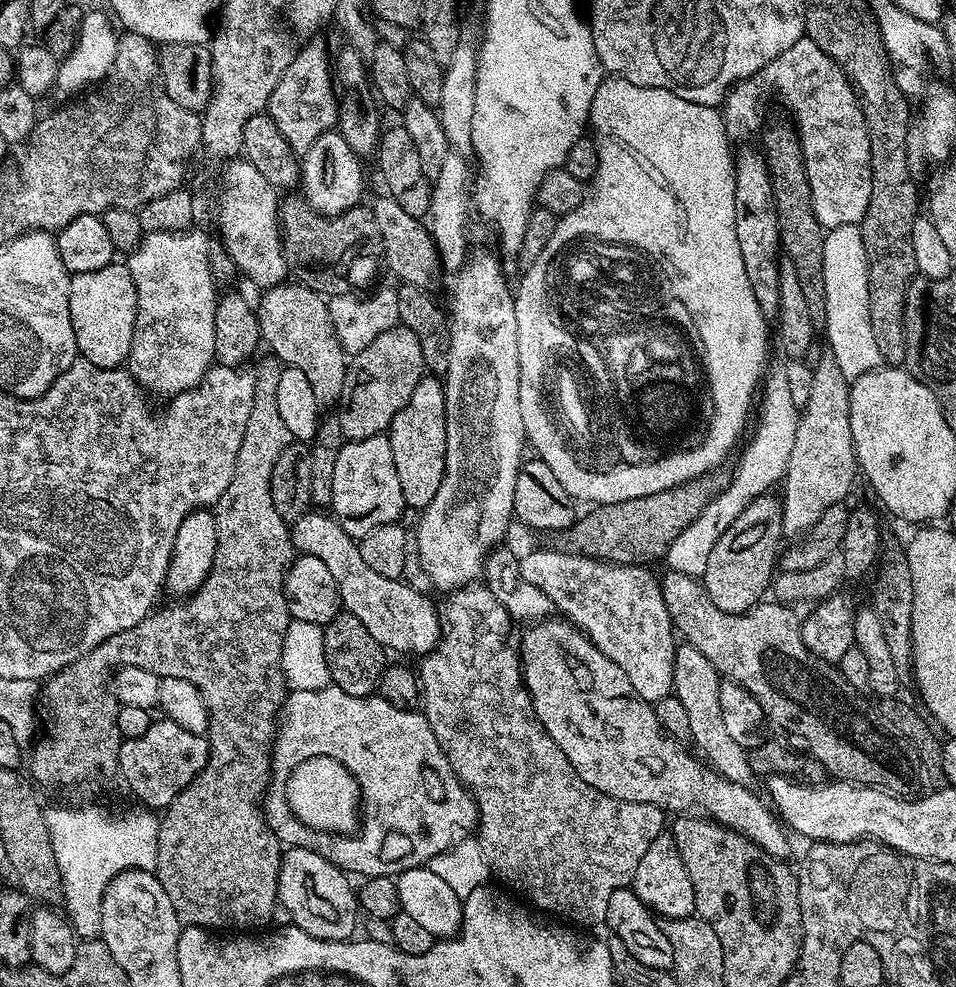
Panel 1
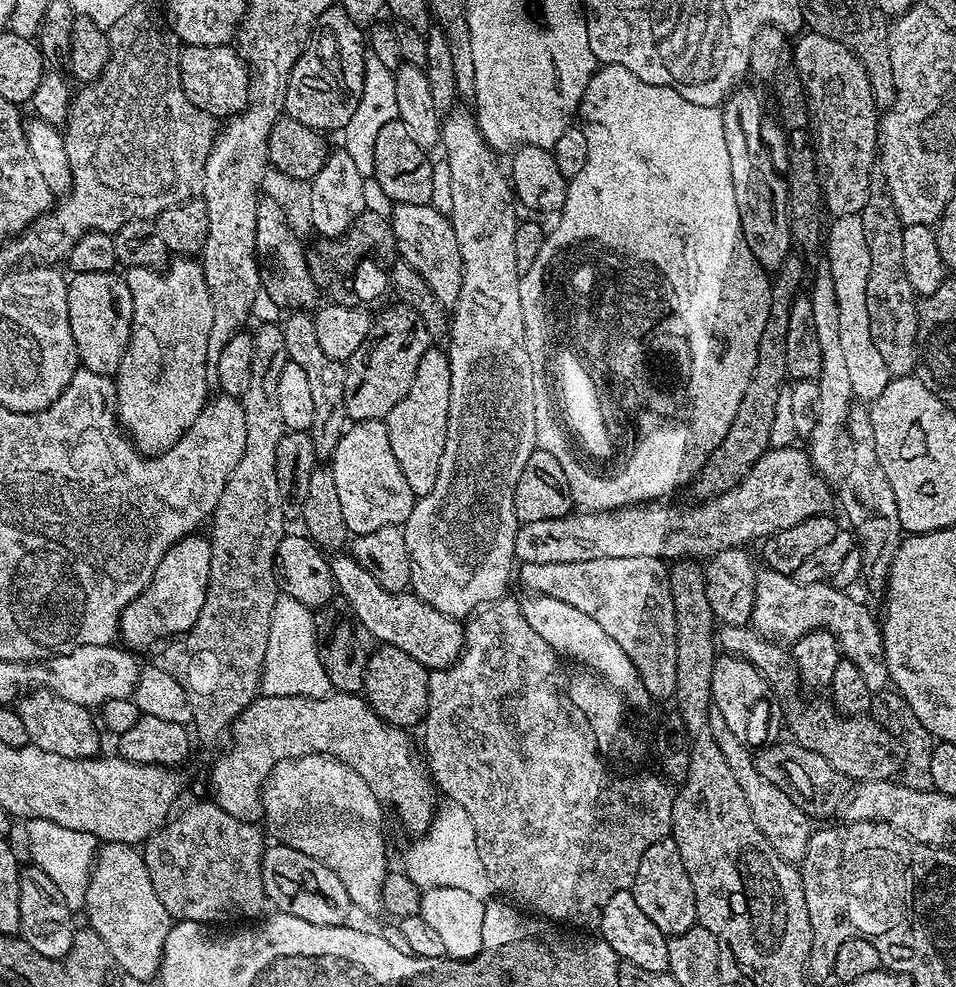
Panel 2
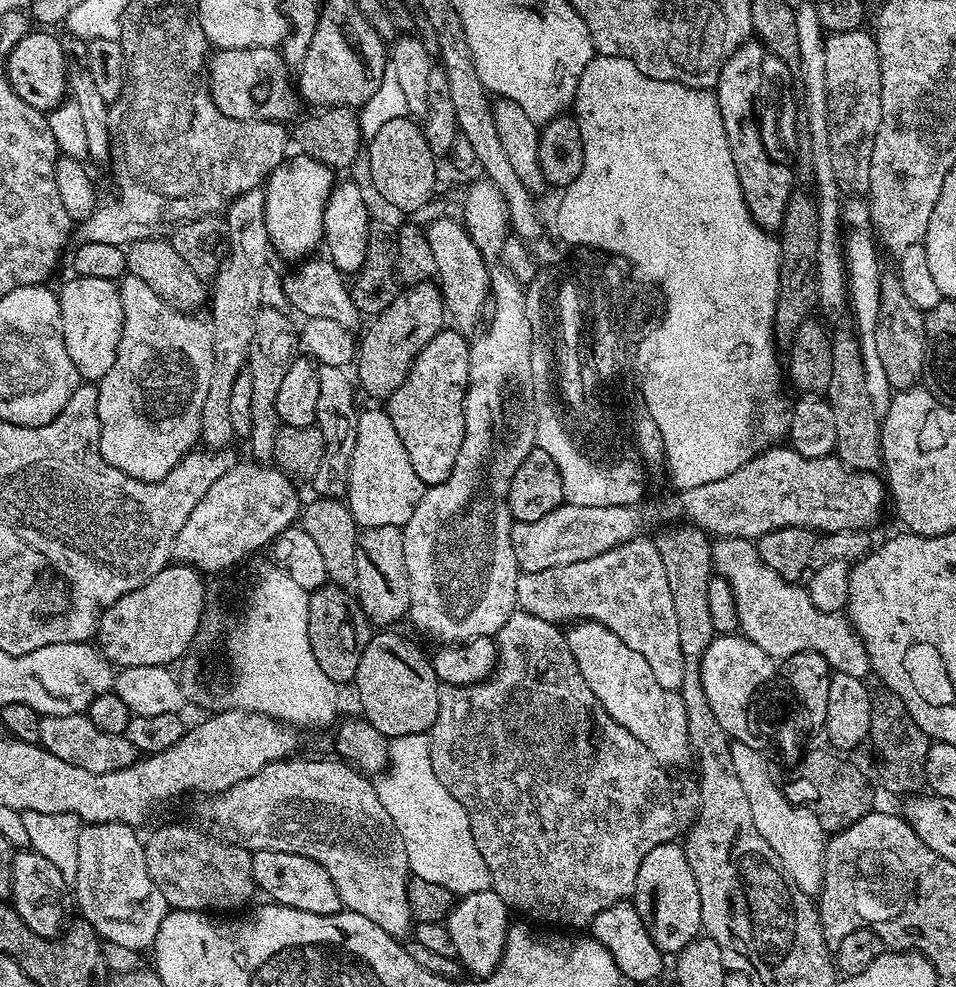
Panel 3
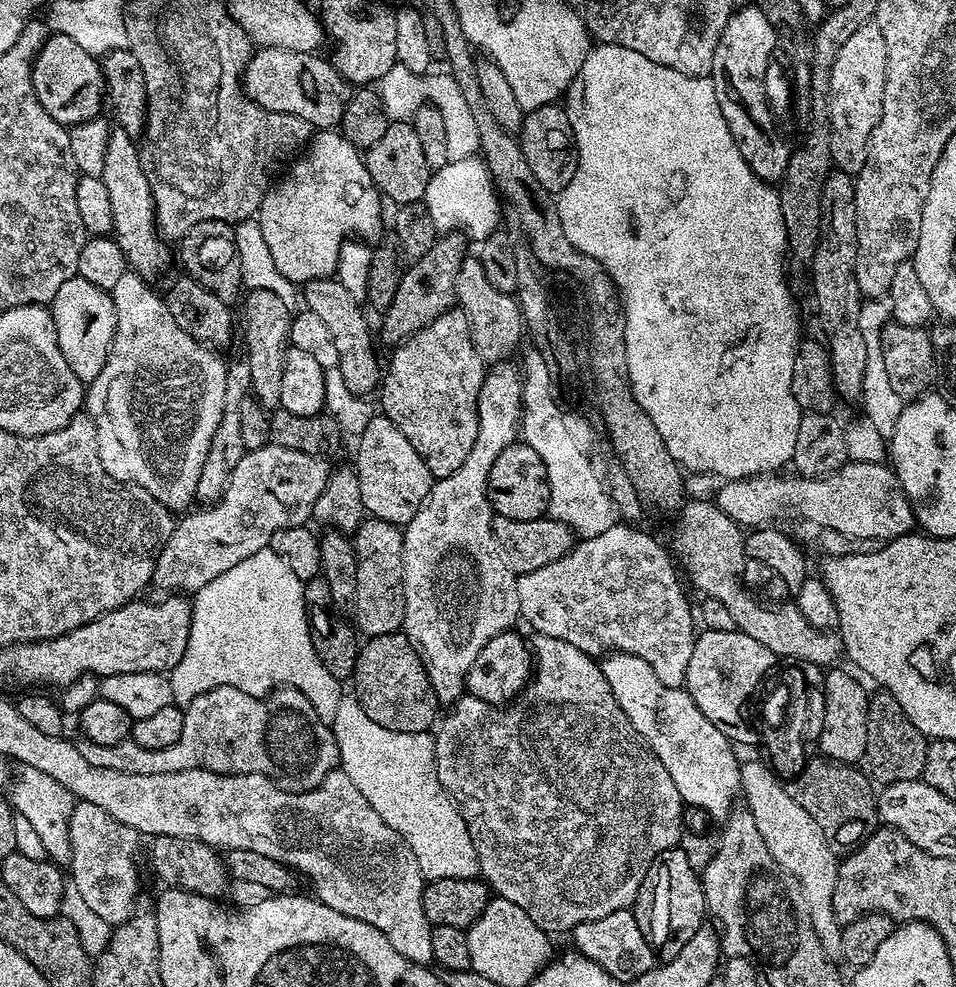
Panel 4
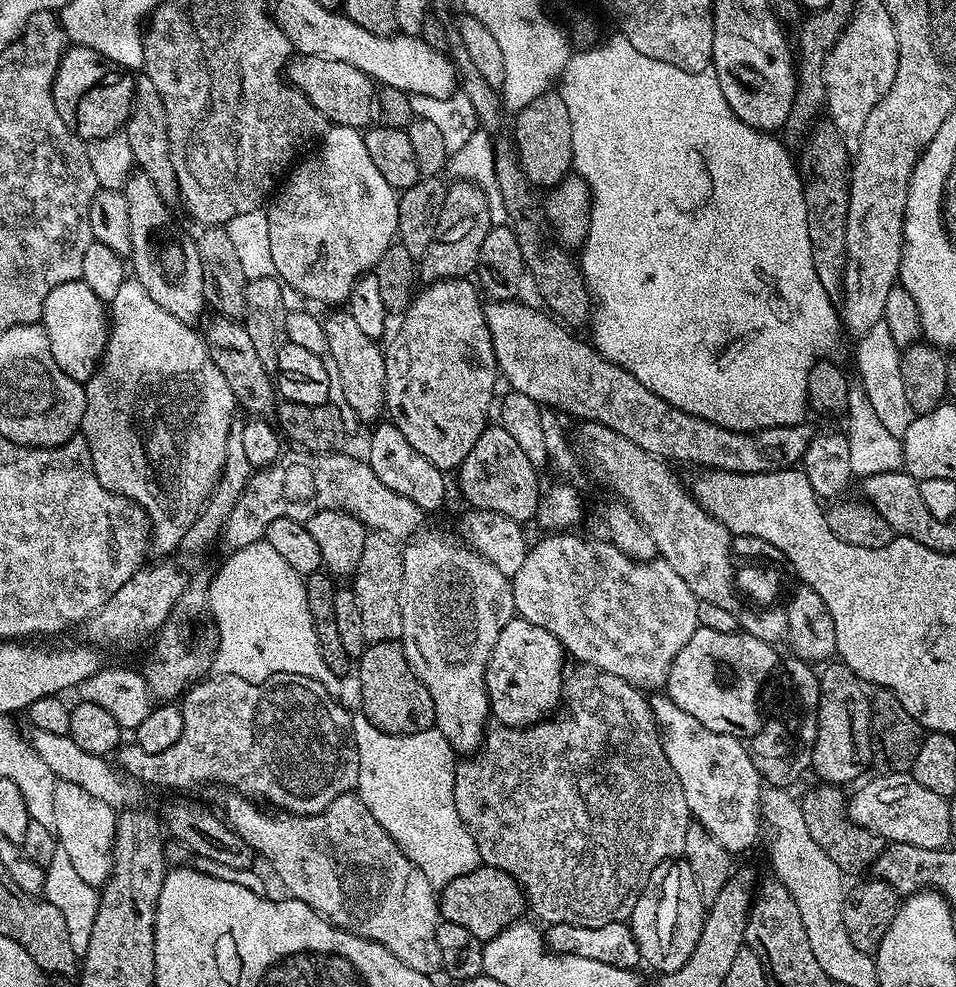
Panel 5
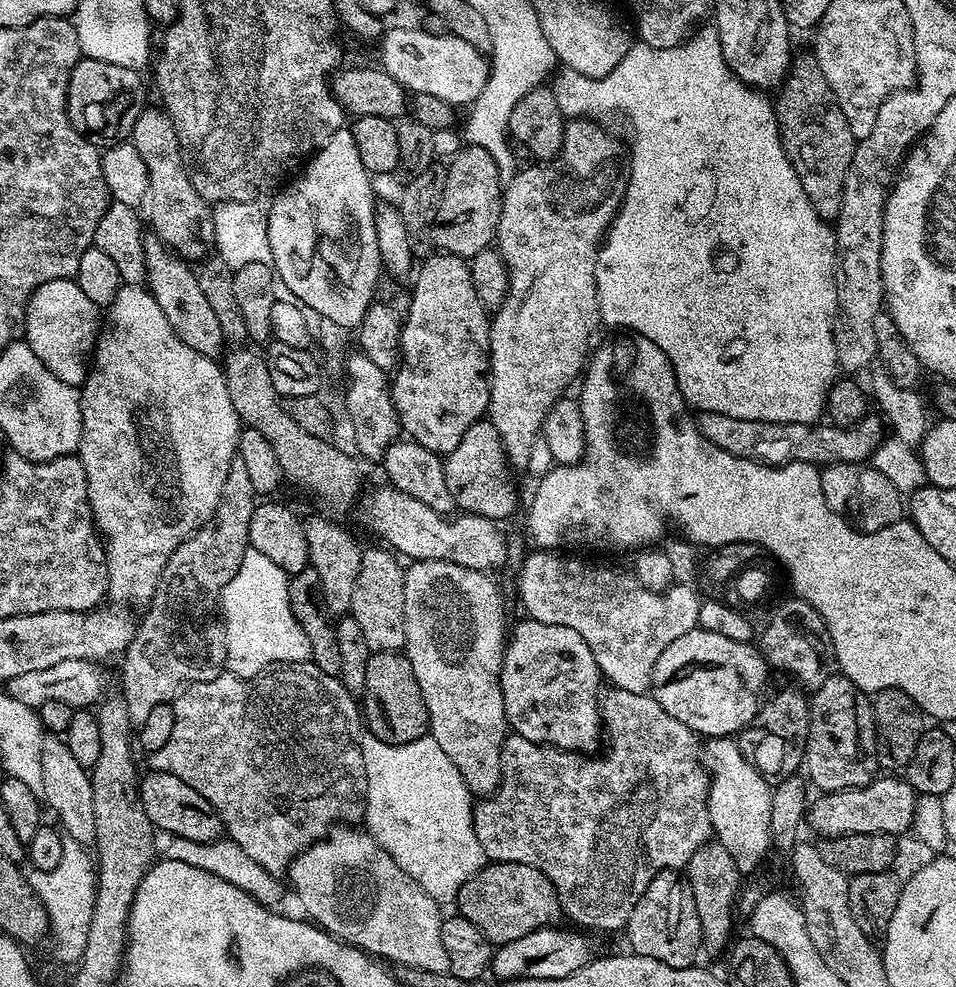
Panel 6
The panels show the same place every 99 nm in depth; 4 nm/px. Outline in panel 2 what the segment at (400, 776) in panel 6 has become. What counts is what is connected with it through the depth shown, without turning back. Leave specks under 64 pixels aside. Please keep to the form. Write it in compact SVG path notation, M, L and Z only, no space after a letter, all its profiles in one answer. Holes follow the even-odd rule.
M451 802L441 803L427 830L419 833L413 840L416 841L409 846L408 853L404 856L402 871L421 890L454 886L454 890L466 890L481 898L487 897L493 891L486 866L482 866L482 858L478 858L474 822L470 822L470 814L466 814L462 806Z

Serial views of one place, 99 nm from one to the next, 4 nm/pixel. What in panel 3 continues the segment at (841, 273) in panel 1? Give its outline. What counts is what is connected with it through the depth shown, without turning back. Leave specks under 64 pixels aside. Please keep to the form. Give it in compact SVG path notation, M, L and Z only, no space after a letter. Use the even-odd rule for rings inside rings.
M867 227L856 228L852 233L847 233L844 245L844 262L848 272L848 295L850 297L850 312L856 315L855 327L858 329L860 339L860 357L864 363L866 374L866 394L870 394L870 403L874 405L877 417L883 418L890 406L894 389L886 379L886 369L878 355L878 345L872 341L874 326L878 322L878 306L880 305L880 256L876 253L878 242Z

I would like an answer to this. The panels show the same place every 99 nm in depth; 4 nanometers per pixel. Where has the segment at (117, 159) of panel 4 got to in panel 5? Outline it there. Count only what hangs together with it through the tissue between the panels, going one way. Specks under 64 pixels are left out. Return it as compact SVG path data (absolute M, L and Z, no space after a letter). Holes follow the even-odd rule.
M141 170L133 171L124 183L123 194L126 200L128 217L130 218L130 272L140 283L142 290L150 294L151 300L158 302L166 314L174 314L178 322L193 326L201 323L200 315L206 312L204 295L202 294L202 266L198 263L196 241L190 235L183 236L167 201L164 201L155 190L154 182Z

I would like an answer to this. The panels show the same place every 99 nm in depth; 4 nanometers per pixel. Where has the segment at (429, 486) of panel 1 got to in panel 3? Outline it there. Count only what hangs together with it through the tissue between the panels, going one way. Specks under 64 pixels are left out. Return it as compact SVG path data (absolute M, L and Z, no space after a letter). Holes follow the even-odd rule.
M441 330L437 336L430 338L430 342L426 342L412 364L406 382L402 382L402 386L398 386L398 390L394 390L394 394L386 400L390 422L394 422L394 430L398 430L398 438L402 438L402 446L406 446L406 454L410 454L410 462L414 462L414 471L425 486L441 484L450 478L454 458L458 458L464 437L464 391L468 389L469 341L465 333L459 330L448 331Z

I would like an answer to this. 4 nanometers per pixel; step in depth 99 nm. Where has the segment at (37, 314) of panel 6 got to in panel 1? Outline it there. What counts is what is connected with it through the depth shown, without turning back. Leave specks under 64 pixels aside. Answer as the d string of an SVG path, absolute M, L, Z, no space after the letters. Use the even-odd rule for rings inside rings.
M113 262L90 274L73 275L68 297L77 353L99 368L121 367L132 349L136 321L136 287L127 263Z

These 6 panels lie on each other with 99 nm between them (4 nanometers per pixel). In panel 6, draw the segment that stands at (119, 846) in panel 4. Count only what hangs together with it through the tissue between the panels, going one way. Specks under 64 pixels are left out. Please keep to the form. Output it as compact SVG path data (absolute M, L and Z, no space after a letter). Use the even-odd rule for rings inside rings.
M56 734L45 735L42 742L42 786L44 787L43 803L52 807L57 816L59 827L69 841L76 844L91 845L96 838L94 822L94 790L89 769L74 762L74 754L64 745L63 739Z

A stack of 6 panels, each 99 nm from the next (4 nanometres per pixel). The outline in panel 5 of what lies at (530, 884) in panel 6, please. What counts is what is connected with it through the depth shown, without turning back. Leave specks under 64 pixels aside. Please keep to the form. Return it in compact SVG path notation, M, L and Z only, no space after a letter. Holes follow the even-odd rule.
M489 864L470 870L470 874L462 874L462 878L454 878L454 882L439 889L438 903L443 922L454 922L454 926L470 930L470 934L481 942L493 940L497 932L509 928L526 912L524 889L519 882L506 874L506 870L498 870Z

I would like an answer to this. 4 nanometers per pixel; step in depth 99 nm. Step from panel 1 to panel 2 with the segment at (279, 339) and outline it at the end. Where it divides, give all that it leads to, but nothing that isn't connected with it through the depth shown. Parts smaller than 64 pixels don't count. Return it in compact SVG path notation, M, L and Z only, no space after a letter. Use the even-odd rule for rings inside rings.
M294 312L292 316L283 321L282 327L284 337L286 338L286 350L289 361L303 368L306 373L306 378L310 383L313 399L313 421L309 428L309 436L314 442L314 450L317 461L326 462L331 459L334 450L337 448L338 442L341 440L341 434L347 427L348 419L345 414L345 370L346 366L336 359L327 357L323 353L322 346L319 345L318 334L314 329L314 318L306 312Z

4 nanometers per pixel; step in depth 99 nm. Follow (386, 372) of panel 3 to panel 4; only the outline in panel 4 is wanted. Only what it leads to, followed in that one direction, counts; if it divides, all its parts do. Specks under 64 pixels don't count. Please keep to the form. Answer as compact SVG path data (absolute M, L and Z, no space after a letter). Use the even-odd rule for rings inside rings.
M452 234L447 238L438 238L421 260L411 261L403 269L398 294L394 294L394 302L390 302L390 306L382 312L384 336L389 340L389 345L395 346L410 339L415 332L421 332L433 324L443 312L456 304L456 283L460 267L466 259L464 251L470 246L467 239L459 240L458 236Z

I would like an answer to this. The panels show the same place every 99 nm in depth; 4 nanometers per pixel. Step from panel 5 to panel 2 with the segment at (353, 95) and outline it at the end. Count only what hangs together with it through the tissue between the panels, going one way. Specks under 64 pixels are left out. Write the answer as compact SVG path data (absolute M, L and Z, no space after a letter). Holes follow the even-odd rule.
M228 44L218 46L181 47L178 52L180 61L180 85L190 102L214 118L235 116L248 105L248 95L252 85L250 69L243 56L235 47Z

